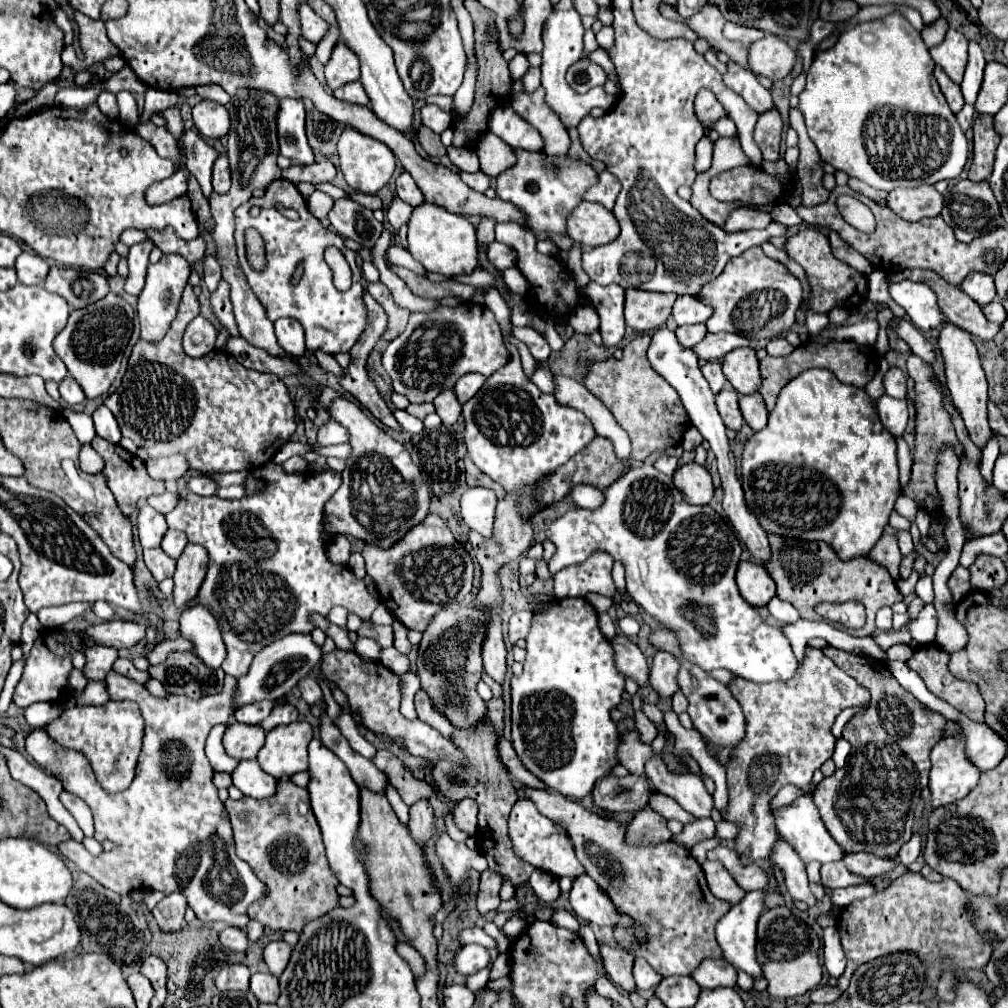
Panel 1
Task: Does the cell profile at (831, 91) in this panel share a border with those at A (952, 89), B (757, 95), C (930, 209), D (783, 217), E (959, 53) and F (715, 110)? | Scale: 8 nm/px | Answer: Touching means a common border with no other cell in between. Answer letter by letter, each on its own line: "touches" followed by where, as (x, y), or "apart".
A: touches (936, 78)
B: apart
C: touches (910, 187)
D: apart
E: touches (931, 57)
F: apart

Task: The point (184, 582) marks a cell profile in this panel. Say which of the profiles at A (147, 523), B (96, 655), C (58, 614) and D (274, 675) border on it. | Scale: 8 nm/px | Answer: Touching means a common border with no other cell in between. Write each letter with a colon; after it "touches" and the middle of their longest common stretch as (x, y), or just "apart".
A: apart
B: apart
C: apart
D: apart

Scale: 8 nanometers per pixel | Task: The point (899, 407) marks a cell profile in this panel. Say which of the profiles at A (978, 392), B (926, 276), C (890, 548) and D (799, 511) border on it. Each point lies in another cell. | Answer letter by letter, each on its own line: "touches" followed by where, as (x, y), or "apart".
A: apart
B: apart
C: apart
D: touches (883, 423)

